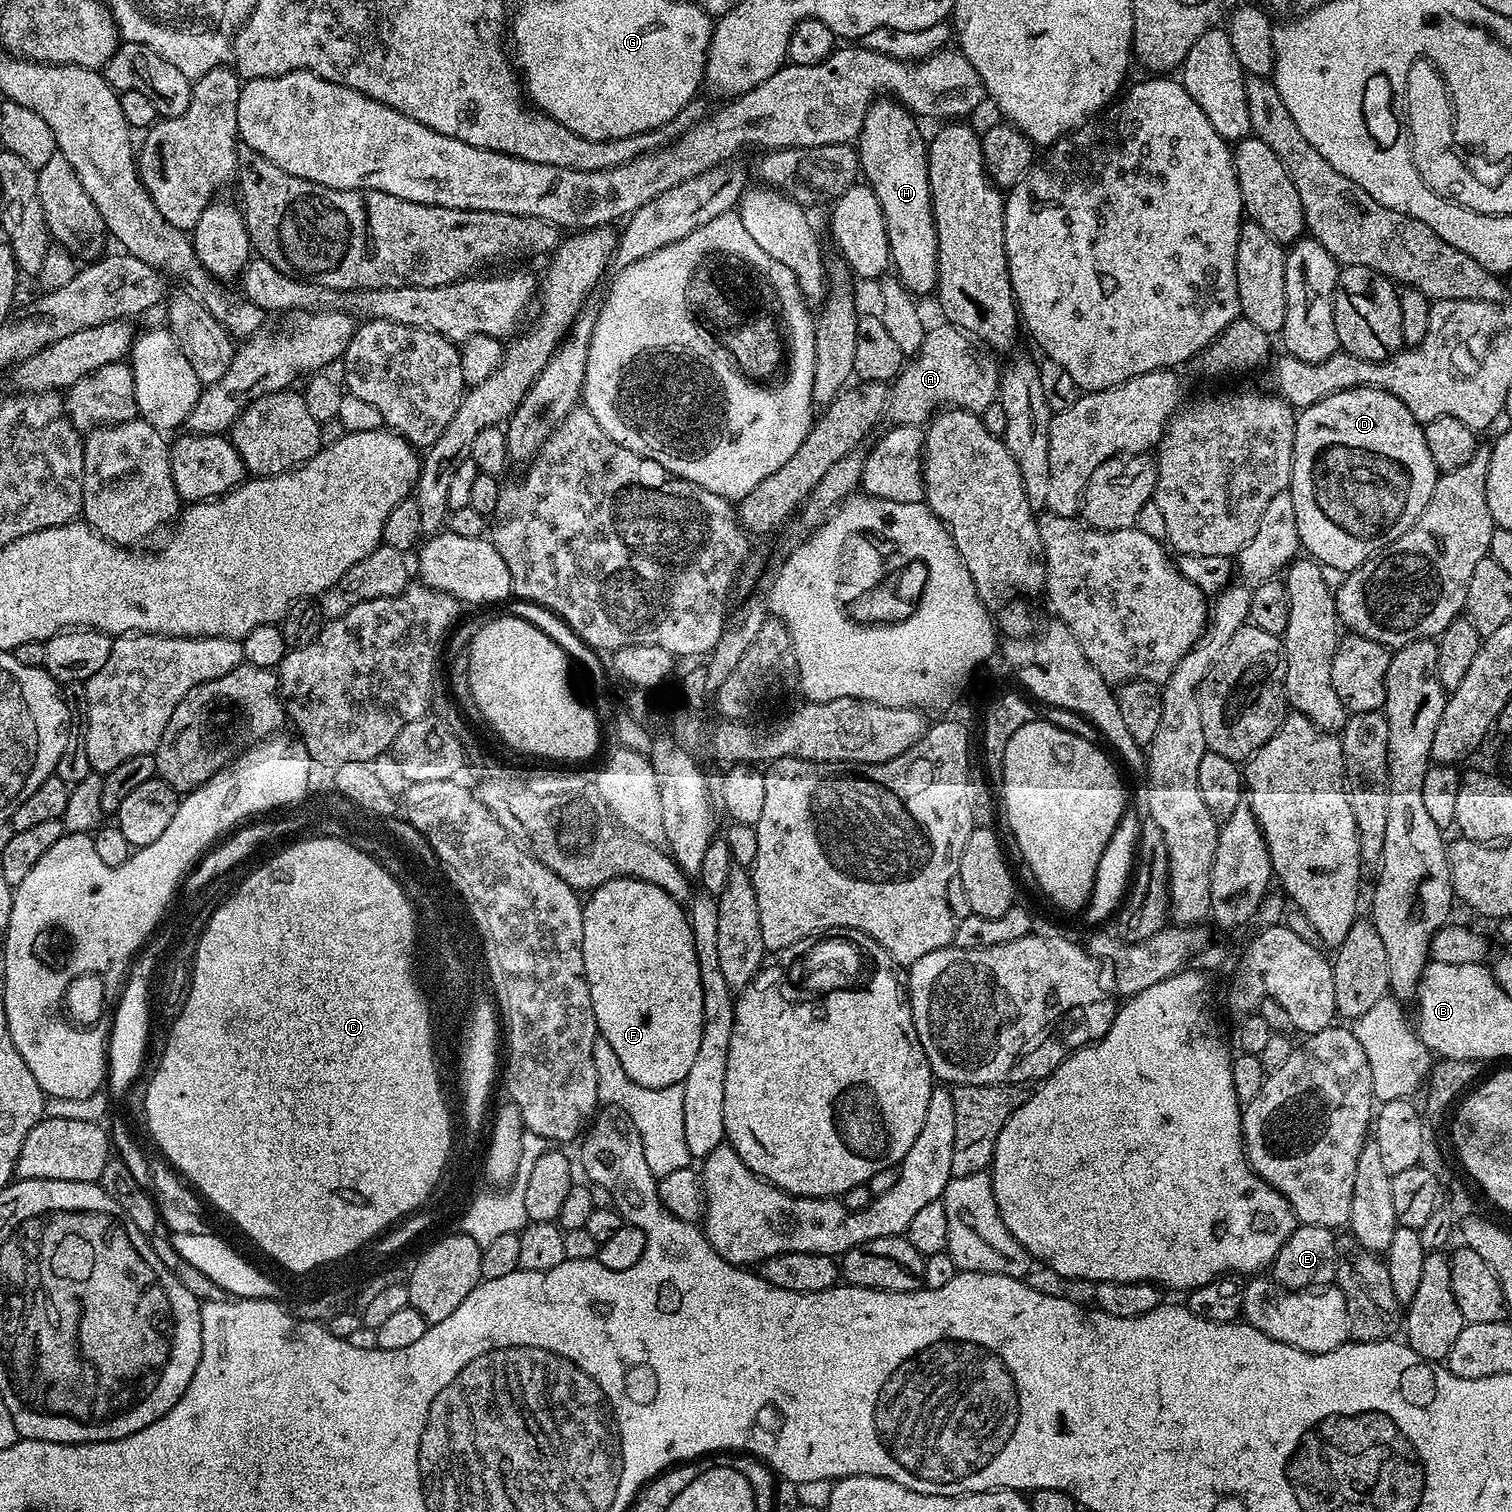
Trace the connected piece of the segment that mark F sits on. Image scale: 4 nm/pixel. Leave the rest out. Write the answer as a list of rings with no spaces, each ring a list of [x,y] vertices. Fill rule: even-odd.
[[[611,880],[600,888],[591,889],[589,900],[583,901],[582,907],[582,962],[584,973],[588,979],[590,990],[590,1002],[594,1006],[594,1018],[596,1019],[596,1031],[599,1036],[610,1042],[614,1054],[618,1054],[618,1062],[622,1062],[622,1070],[638,1086],[647,1088],[665,1088],[675,1084],[683,1084],[686,1074],[690,1074],[690,1066],[698,1055],[698,1046],[702,1043],[702,982],[698,970],[698,958],[694,950],[694,938],[692,927],[688,925],[688,914],[685,905],[675,900],[670,894],[666,894],[658,886],[654,886],[645,880]]]

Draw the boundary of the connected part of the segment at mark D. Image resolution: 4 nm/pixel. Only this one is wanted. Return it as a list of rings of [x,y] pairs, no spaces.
[[[1351,388],[1338,394],[1330,394],[1330,398],[1322,398],[1322,402],[1314,402],[1314,406],[1303,409],[1296,418],[1296,433],[1294,434],[1294,458],[1292,459],[1292,483],[1290,491],[1294,498],[1294,510],[1298,513],[1298,538],[1300,547],[1311,559],[1319,562],[1325,569],[1337,568],[1340,574],[1347,574],[1362,566],[1376,553],[1382,551],[1388,544],[1393,544],[1426,510],[1426,502],[1430,502],[1430,494],[1434,494],[1438,469],[1434,458],[1430,458],[1430,450],[1426,447],[1424,429],[1420,421],[1406,410],[1394,394],[1377,388]]]

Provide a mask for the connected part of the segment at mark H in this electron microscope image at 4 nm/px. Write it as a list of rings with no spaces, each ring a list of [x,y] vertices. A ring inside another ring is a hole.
[[[895,98],[873,100],[864,115],[858,137],[860,170],[882,206],[886,222],[890,264],[901,284],[917,297],[936,292],[938,234],[932,216],[932,195],[928,177],[928,146],[920,133],[917,117]]]

